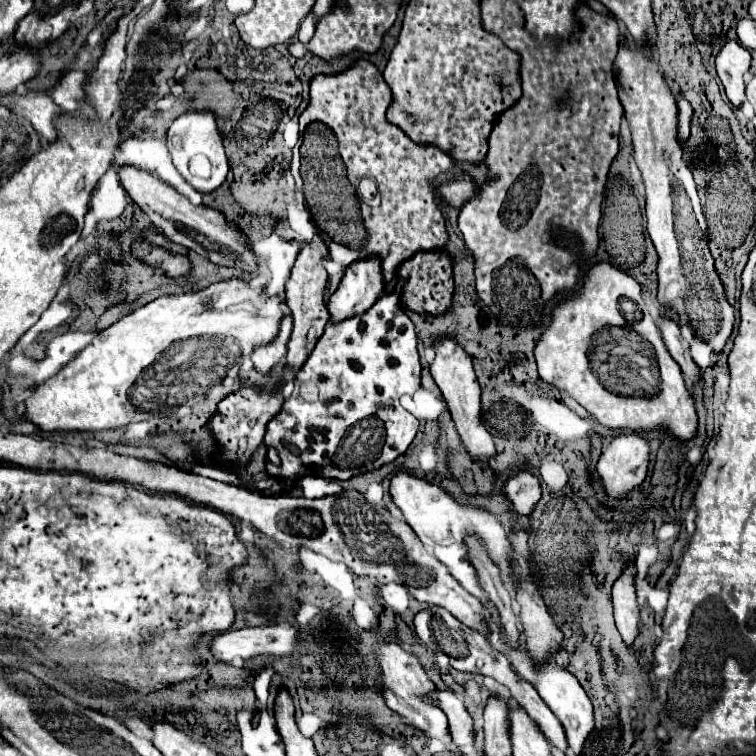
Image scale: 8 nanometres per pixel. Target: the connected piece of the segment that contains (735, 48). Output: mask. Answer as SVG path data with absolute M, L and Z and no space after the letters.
M728 40L716 56L716 72L734 106L744 100L744 74L750 68L750 52L736 40Z

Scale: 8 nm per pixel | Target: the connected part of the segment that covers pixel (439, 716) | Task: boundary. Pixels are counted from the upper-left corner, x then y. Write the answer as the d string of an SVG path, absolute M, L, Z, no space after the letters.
M382 644L382 646L378 646L378 656L380 656L380 668L382 668L382 684L384 684L386 706L392 708L394 712L398 712L400 716L408 718L418 730L426 732L430 738L436 738L442 744L446 744L448 750L456 752L454 742L450 738L446 714L436 704L430 704L426 700L426 696L436 692L436 686L432 684L432 680L422 670L418 658L410 650L402 648L398 644Z

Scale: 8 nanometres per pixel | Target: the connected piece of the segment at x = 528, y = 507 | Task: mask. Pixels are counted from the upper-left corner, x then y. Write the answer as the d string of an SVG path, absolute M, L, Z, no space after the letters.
M518 472L506 480L502 490L518 514L530 514L540 500L540 482L532 472Z

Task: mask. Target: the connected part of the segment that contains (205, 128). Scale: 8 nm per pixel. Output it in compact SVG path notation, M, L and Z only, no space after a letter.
M186 112L176 118L168 130L168 152L182 178L202 194L214 192L228 176L228 160L212 112Z

